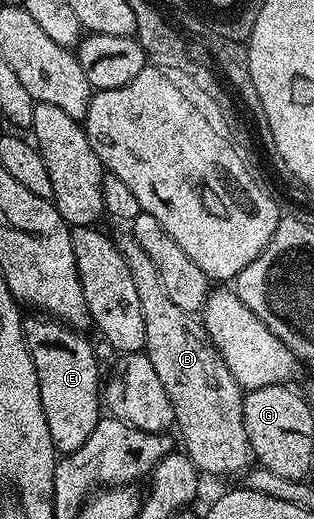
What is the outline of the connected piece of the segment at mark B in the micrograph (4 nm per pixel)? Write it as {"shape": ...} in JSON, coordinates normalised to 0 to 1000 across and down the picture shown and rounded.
{"shape":[[[395,445],[385,457],[373,455],[366,472],[398,499],[414,530],[427,538],[430,559],[439,561],[455,617],[465,622],[455,678],[490,703],[494,721],[503,723],[506,736],[529,750],[541,776],[551,778],[554,819],[561,827],[573,825],[573,842],[586,848],[583,871],[615,888],[640,913],[678,911],[688,919],[726,919],[736,911],[774,913],[809,888],[771,796],[780,751],[768,750],[745,723],[732,723],[732,707],[720,707],[707,684],[662,651],[662,640],[650,636],[646,624],[615,605],[580,599],[580,592],[564,592],[541,578],[541,568],[529,568],[529,553],[516,553],[516,530],[503,530],[503,514],[490,514],[478,491],[452,484],[443,468],[420,459],[417,447]]]}

